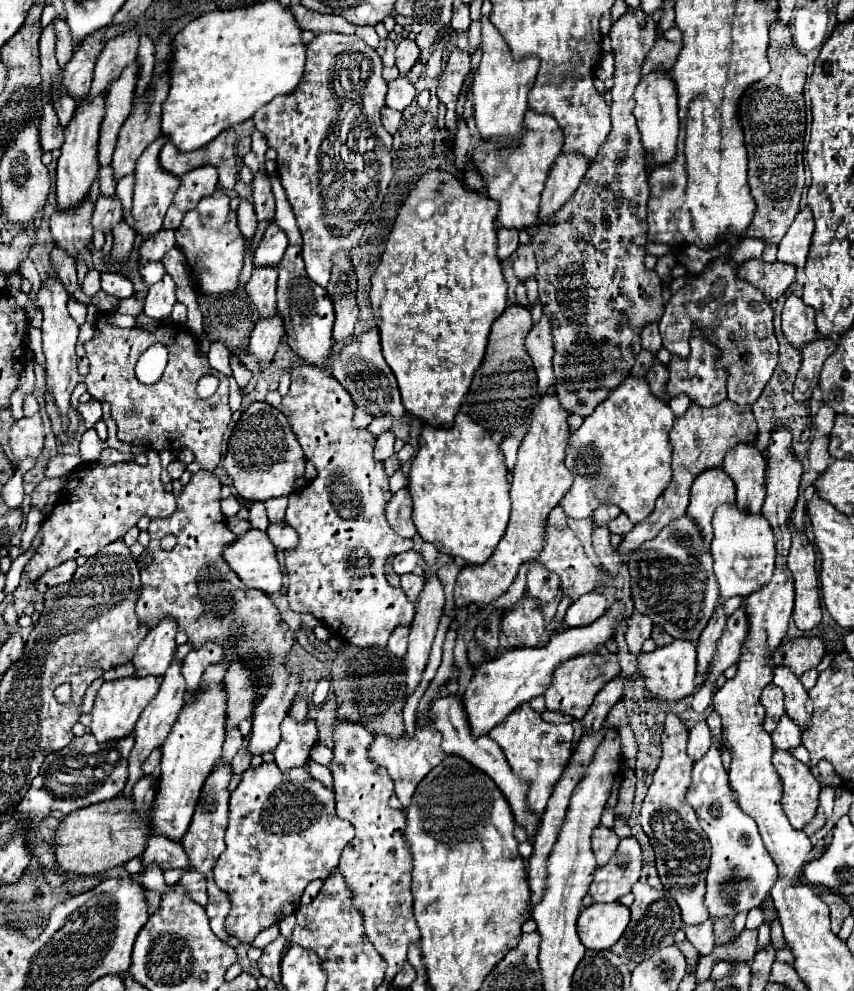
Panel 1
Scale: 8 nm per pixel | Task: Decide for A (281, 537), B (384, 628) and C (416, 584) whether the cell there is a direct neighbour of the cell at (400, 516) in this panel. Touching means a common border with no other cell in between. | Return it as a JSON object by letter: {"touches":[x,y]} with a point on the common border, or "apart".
{"A":"apart","B":{"touches":[389,523]},"C":"apart"}

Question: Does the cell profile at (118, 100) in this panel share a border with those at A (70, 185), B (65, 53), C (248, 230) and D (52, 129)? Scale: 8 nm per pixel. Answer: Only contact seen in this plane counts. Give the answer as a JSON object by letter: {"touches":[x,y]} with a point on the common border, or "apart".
{"A":{"touches":[99,129]},"B":"apart","C":"apart","D":"apart"}

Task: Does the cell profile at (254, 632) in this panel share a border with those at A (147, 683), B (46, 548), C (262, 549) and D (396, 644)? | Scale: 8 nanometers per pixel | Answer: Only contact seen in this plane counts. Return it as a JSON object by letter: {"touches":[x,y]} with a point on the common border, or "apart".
{"A":"apart","B":{"touches":[172,514]},"C":{"touches":[235,571]},"D":"apart"}

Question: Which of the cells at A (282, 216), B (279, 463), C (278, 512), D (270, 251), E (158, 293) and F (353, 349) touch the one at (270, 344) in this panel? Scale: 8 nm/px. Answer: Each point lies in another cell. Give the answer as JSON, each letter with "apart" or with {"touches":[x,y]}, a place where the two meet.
{"A":{"touches":[282,323]},"B":"apart","C":"apart","D":"apart","E":"apart","F":"apart"}

